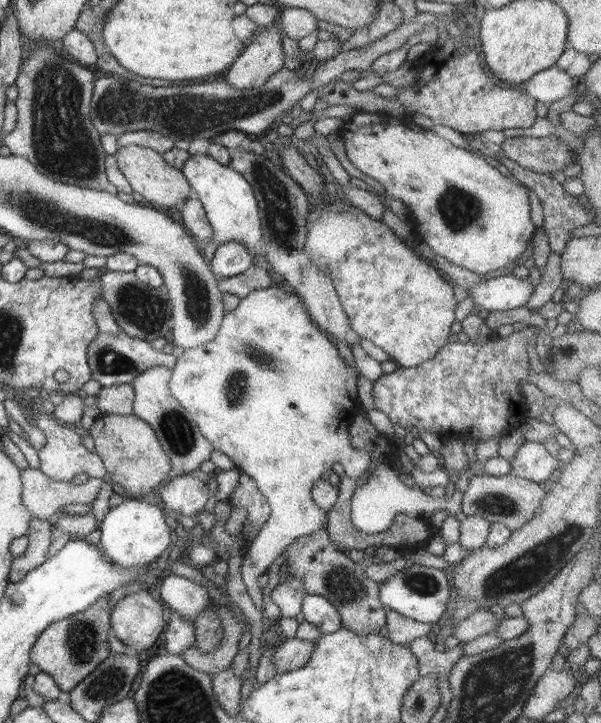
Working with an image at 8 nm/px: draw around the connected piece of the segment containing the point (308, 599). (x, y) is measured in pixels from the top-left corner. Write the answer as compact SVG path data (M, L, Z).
M305 594L299 605L303 620L313 624L320 633L329 634L341 628L337 610L317 594Z

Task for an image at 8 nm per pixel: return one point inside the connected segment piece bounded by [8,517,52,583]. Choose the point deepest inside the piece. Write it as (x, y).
(38, 534)

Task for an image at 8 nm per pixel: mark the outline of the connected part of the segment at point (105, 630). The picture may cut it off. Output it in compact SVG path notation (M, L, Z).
M103 594L87 610L51 622L31 646L31 664L35 664L41 672L48 674L61 692L69 692L110 654L107 635L111 632L109 615L112 606L109 594Z

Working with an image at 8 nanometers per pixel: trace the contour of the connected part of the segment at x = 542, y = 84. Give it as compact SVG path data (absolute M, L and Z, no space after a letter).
M553 66L533 74L520 88L529 97L548 105L571 94L573 84L564 70Z

